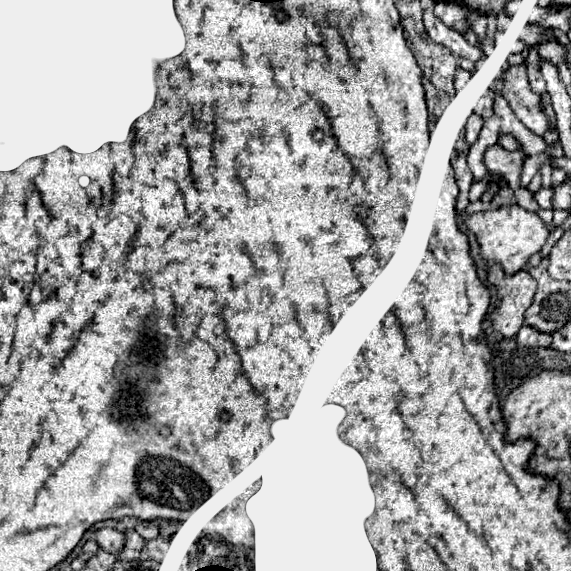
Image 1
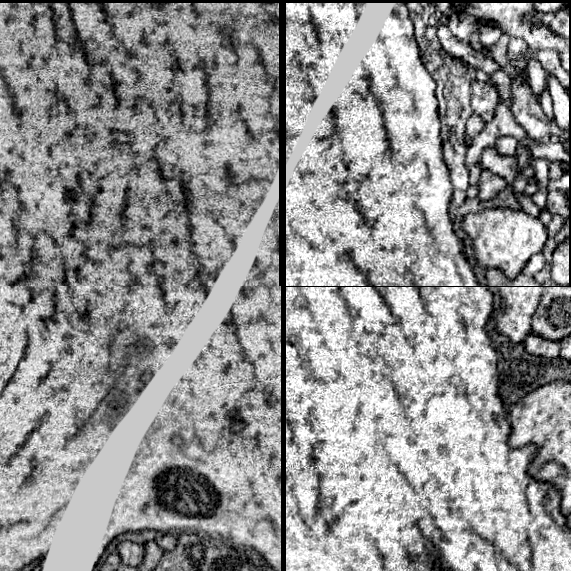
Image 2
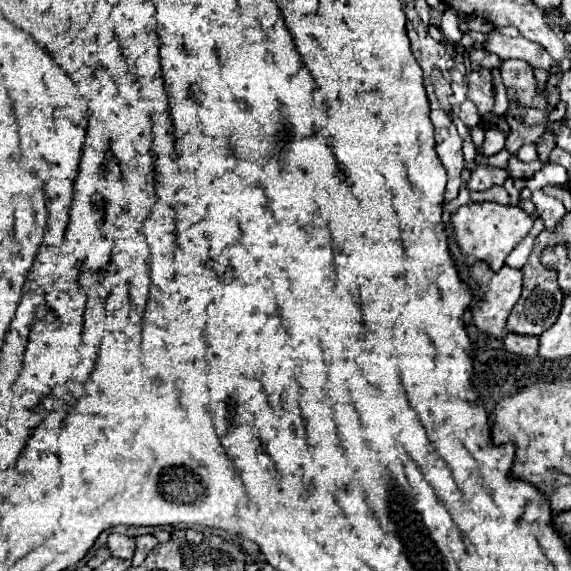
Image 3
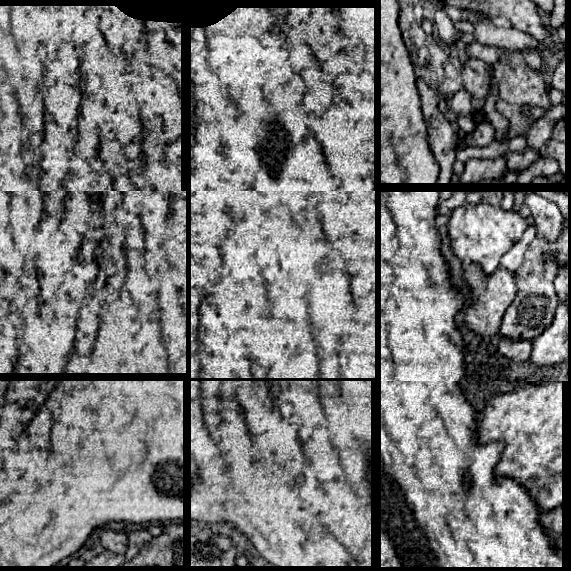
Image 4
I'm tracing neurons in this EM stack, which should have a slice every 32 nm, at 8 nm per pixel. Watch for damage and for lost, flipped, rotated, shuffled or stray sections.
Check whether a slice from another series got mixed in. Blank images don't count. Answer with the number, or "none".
none

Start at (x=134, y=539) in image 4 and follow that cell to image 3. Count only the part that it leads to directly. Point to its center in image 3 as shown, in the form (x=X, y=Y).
(x=145, y=544)

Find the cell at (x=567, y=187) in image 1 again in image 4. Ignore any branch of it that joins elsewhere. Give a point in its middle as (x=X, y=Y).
(x=548, y=218)

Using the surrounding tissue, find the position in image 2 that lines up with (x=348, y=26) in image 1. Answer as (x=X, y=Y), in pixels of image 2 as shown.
(x=344, y=29)

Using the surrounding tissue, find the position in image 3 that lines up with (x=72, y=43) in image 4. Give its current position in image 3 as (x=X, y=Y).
(x=82, y=38)

